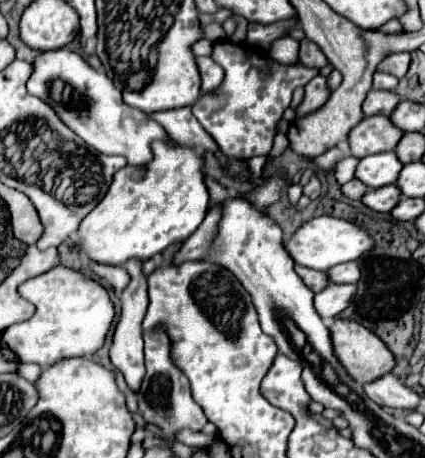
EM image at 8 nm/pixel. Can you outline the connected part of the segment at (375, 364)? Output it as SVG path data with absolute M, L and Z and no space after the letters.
M336 319L330 327L330 337L332 337L334 355L340 359L342 367L348 371L348 375L354 381L364 385L392 371L394 355L390 353L390 349L380 339L376 339L372 331L368 331L366 327L360 327L360 323L352 323L348 319Z

